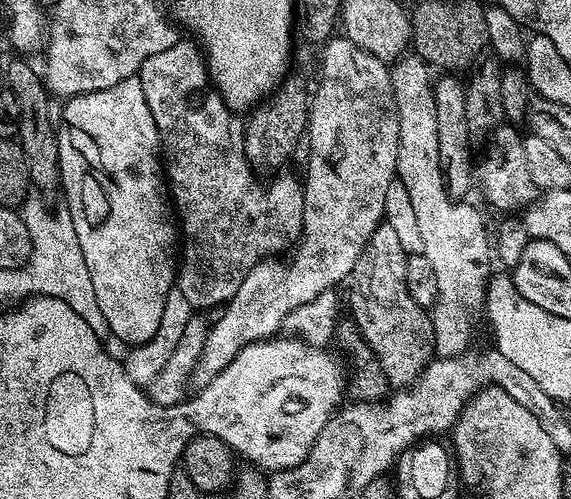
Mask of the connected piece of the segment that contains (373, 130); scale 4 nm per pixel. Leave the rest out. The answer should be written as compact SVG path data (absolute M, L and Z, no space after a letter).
M347 36L329 38L323 43L322 50L324 59L320 62L320 83L317 86L315 83L308 112L308 179L305 177L302 182L304 215L300 237L291 251L292 259L283 262L283 257L269 256L250 268L242 284L238 284L238 292L234 292L231 300L219 311L220 319L211 323L206 348L192 374L193 387L210 384L210 380L214 380L214 376L218 376L222 368L226 368L226 364L236 359L242 348L277 337L286 316L290 316L290 312L294 312L298 304L306 304L307 301L314 300L314 296L339 287L340 281L341 285L351 278L354 264L358 264L358 256L362 256L370 236L374 236L374 228L378 228L384 221L386 192L390 189L390 184L397 181L396 165L400 143L398 112L389 63L378 60L378 56L370 56L370 52L358 48L358 44L351 42Z

